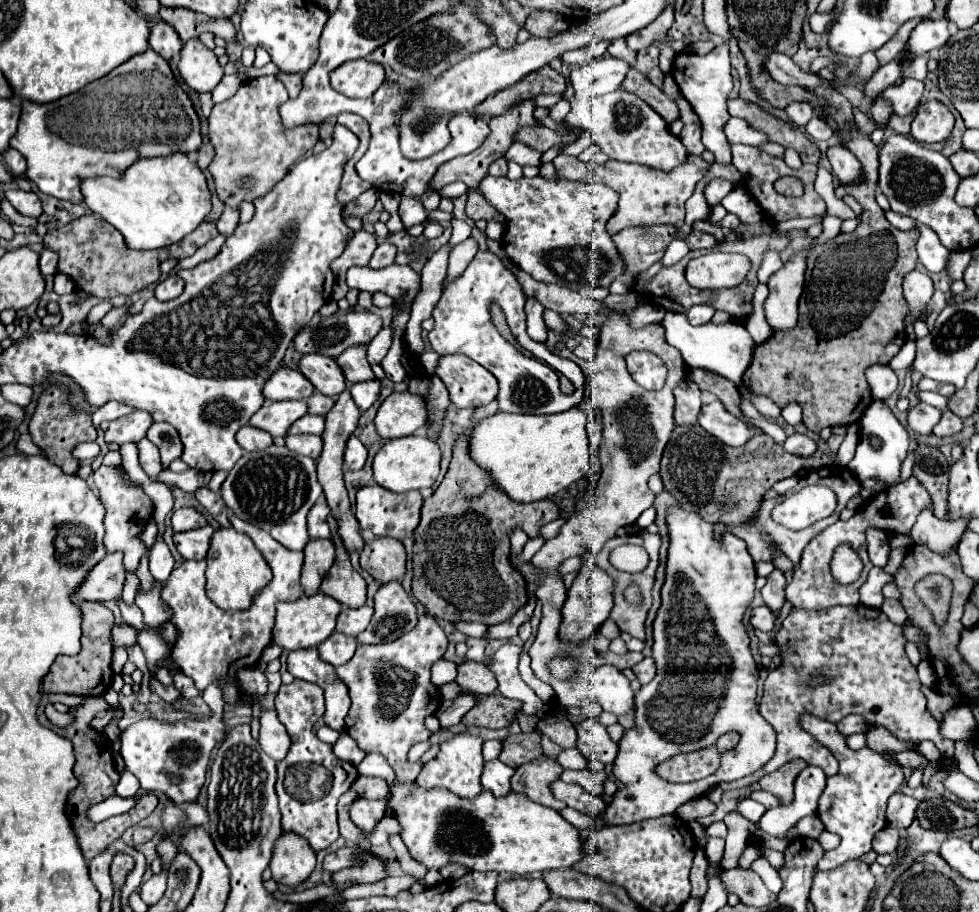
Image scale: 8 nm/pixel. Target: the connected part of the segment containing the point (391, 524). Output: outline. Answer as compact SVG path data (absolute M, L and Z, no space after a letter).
M369 484L357 492L355 518L359 520L359 526L363 532L371 532L373 536L389 536L389 538L401 540L417 528L419 518L421 518L421 506L423 506L423 496L417 490L395 494L379 484Z

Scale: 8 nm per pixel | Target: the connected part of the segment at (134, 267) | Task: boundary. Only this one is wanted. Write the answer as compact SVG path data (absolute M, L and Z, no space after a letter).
M87 214L81 218L75 218L67 226L59 230L51 230L45 236L45 248L57 252L59 264L57 272L69 276L75 282L75 288L79 292L85 292L87 296L97 296L101 300L113 298L113 296L131 296L141 290L143 286L149 286L155 282L155 260L163 262L167 258L187 258L195 254L197 248L201 248L205 242L217 236L217 228L213 222L203 222L199 228L191 234L187 234L179 244L171 244L171 248L159 248L159 250L131 250L127 248L121 232L113 228L109 222L99 218L97 214Z

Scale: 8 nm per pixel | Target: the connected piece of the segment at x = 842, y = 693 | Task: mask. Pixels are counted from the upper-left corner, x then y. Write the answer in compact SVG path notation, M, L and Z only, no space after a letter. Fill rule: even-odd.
M833 606L819 612L793 610L781 624L777 644L785 648L783 664L769 672L765 692L759 702L759 714L777 732L777 750L759 772L731 782L729 786L719 784L721 790L751 786L765 774L771 774L795 758L803 758L807 764L819 766L827 776L833 776L839 770L839 763L825 746L803 730L803 714L829 722L841 722L849 714L867 714L867 722L871 726L885 726L901 740L931 740L943 758L953 756L955 742L941 738L939 722L927 710L917 670L905 654L907 638L903 634L903 626L887 620L881 610L863 606ZM819 674L831 676L829 684L819 688L801 686L811 680L811 676Z

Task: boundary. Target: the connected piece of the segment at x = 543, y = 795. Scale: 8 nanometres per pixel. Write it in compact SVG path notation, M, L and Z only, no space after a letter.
M547 756L527 764L527 766L519 766L515 770L515 774L511 776L511 788L515 792L523 792L527 794L531 800L551 806L555 810L563 810L565 804L561 800L555 800L549 784L555 782L561 776L563 768L557 760L551 760Z

